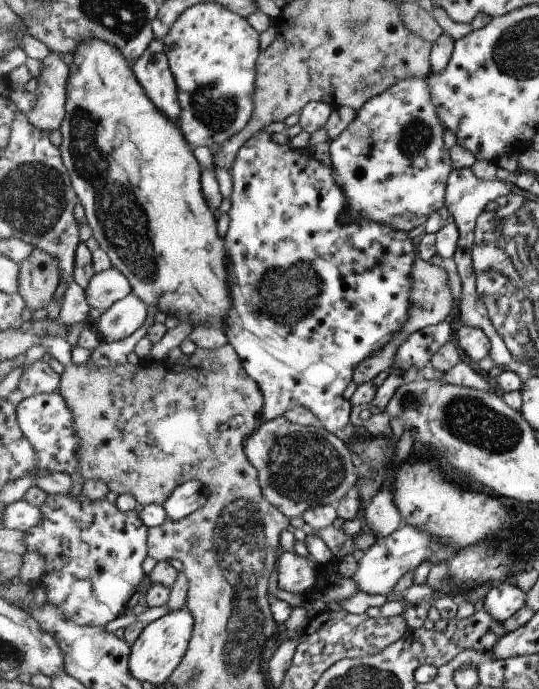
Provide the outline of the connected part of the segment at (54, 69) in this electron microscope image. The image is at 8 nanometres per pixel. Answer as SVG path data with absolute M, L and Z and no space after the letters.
M53 52L42 62L43 75L35 91L37 102L27 116L33 126L51 134L62 130L67 117L70 64L67 57Z

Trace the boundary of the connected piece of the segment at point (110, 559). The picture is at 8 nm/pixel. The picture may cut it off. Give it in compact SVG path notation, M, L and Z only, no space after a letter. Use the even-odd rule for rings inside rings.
M82 494L78 498L72 498L72 495L60 495L60 496L48 496L48 501L41 507L43 512L43 522L40 526L29 530L26 534L29 551L38 551L42 556L45 556L47 560L47 571L42 577L41 584L44 584L45 592L47 594L47 602L57 606L69 619L73 619L77 623L83 625L105 627L112 620L117 617L121 617L125 614L127 602L129 598L139 590L139 585L143 582L143 578L146 577L143 574L143 562L149 555L148 548L148 528L143 524L143 520L135 514L135 512L125 513L120 510L117 503L111 504L109 500L104 499L103 501L93 501L86 498L86 495Z

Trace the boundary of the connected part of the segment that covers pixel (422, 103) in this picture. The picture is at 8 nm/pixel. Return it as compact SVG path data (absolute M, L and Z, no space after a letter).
M429 76L427 77L408 77L394 83L388 90L380 93L369 101L364 109L359 110L357 119L343 132L335 141L329 141L330 159L332 168L336 171L336 180L344 188L348 196L349 210L351 210L351 219L353 216L359 219L361 216L372 219L373 221L384 223L401 231L415 230L420 224L425 224L433 212L439 208L446 207L446 190L448 189L448 179L452 174L453 166L449 148L443 140L446 125L441 121L436 103L434 102L432 91L430 90Z

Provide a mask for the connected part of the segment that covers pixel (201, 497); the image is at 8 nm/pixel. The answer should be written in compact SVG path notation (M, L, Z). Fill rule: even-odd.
M190 479L173 490L163 507L169 520L180 522L203 508L208 497L208 489L199 480Z

